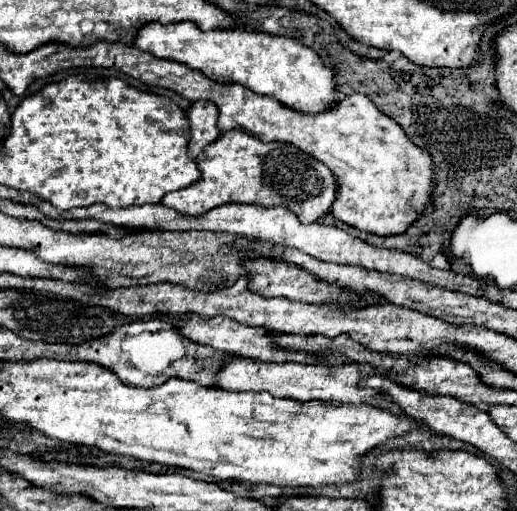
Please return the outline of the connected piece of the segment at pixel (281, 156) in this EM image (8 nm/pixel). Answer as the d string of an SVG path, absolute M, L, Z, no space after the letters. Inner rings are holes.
M225 131L211 141L195 159L201 179L193 185L167 193L161 205L183 215L203 215L225 203L253 203L261 207L285 207L295 213L301 223L313 223L329 213L335 199L333 173L307 153L289 143L263 143L245 131Z

